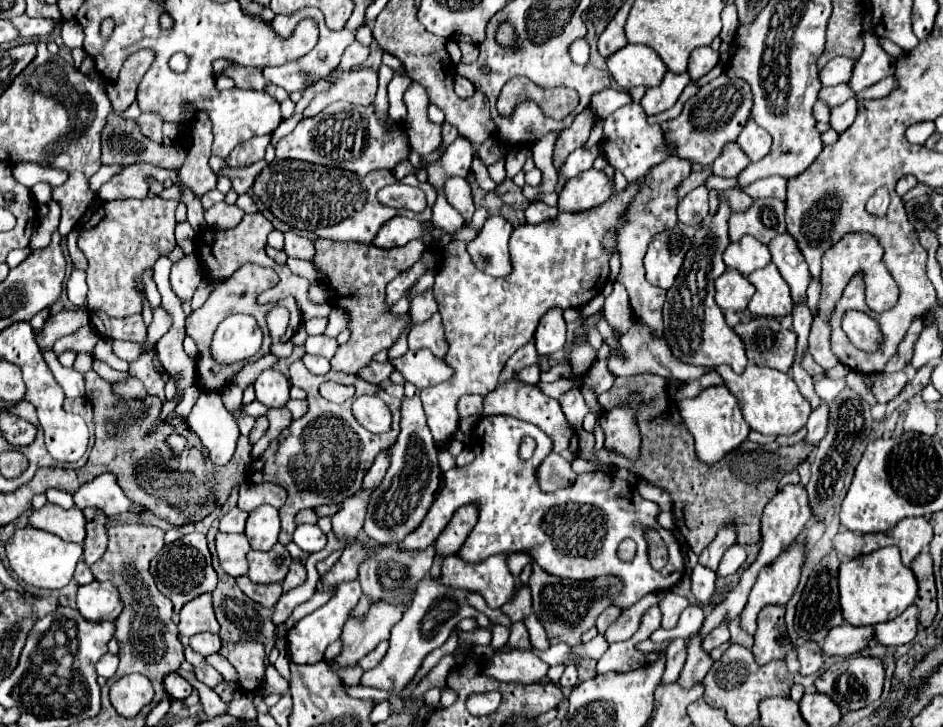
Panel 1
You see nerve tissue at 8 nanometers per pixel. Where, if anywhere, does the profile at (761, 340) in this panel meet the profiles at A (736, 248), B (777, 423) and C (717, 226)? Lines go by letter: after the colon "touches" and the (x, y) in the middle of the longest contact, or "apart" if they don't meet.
A: apart
B: touches (767, 367)
C: touches (742, 342)

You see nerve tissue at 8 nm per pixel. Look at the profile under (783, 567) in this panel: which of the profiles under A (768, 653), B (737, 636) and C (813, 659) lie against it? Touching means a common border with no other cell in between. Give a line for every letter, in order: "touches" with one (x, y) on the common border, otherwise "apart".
A: touches (759, 612)
B: touches (742, 629)
C: apart

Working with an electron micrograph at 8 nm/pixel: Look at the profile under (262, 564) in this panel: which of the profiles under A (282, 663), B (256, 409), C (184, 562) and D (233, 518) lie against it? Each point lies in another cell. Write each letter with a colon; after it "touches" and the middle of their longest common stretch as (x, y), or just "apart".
A: apart
B: apart
C: apart
D: apart

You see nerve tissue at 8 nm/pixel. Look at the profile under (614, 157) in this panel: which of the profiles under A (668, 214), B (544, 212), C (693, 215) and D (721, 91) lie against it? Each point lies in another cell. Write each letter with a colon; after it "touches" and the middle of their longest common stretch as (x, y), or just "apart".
A: touches (656, 165)
B: apart
C: apart
D: touches (667, 140)

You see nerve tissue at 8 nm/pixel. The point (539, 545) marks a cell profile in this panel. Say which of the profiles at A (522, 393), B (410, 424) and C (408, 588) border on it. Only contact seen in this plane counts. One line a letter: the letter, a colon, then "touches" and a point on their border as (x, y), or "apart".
A: touches (525, 421)
B: touches (436, 494)
C: touches (413, 550)

